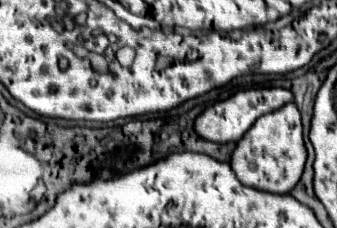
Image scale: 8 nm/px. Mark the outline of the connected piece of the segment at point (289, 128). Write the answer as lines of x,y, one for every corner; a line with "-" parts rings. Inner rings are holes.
288,104
288,108
280,108
280,112
272,112
262,116
234,148
230,156
230,168
238,176
244,186
274,192
274,194
288,194
300,180
306,162
306,148
302,140
302,124
300,112
296,104

